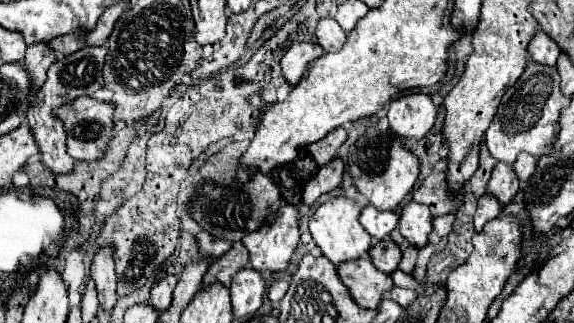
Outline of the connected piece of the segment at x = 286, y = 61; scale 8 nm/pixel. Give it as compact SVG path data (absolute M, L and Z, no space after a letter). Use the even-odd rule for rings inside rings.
M296 42L292 44L284 58L280 60L280 66L282 66L282 76L286 78L286 82L290 86L296 86L306 70L306 66L316 60L318 56L322 56L322 48L314 42Z

